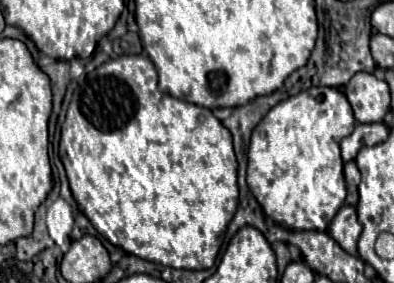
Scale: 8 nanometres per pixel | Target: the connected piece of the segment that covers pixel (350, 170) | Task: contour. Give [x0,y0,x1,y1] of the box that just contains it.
[343,161,361,205]

